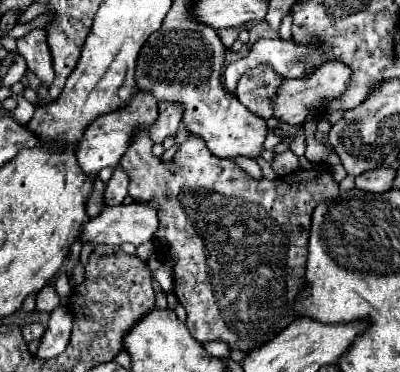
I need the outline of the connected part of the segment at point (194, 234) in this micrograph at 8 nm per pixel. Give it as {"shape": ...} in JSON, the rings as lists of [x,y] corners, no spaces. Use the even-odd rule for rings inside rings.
{"shape":[[[140,131],[138,135],[134,135],[134,143],[130,143],[130,147],[126,149],[126,155],[122,155],[120,159],[120,167],[128,173],[130,177],[130,185],[128,185],[128,195],[134,201],[140,203],[152,203],[158,209],[158,217],[160,217],[160,229],[156,233],[156,239],[164,241],[162,247],[158,249],[162,255],[170,255],[174,259],[174,295],[178,297],[178,301],[184,305],[186,313],[188,313],[188,329],[190,335],[200,341],[224,341],[228,343],[232,349],[240,349],[240,351],[250,351],[262,343],[266,343],[268,339],[272,339],[274,335],[278,335],[286,325],[290,325],[294,321],[294,299],[296,293],[300,293],[300,289],[306,285],[304,279],[304,269],[306,269],[306,253],[308,253],[308,231],[310,231],[310,217],[314,207],[324,201],[324,199],[336,199],[338,197],[338,183],[332,179],[332,167],[328,163],[318,163],[312,169],[296,169],[294,173],[286,175],[286,177],[276,177],[276,179],[252,179],[246,171],[242,171],[236,163],[226,161],[226,159],[218,159],[216,155],[210,155],[208,147],[202,143],[202,139],[198,137],[188,137],[186,143],[180,145],[178,155],[174,155],[172,163],[162,163],[158,157],[152,155],[152,139],[148,135],[148,131]]]}

